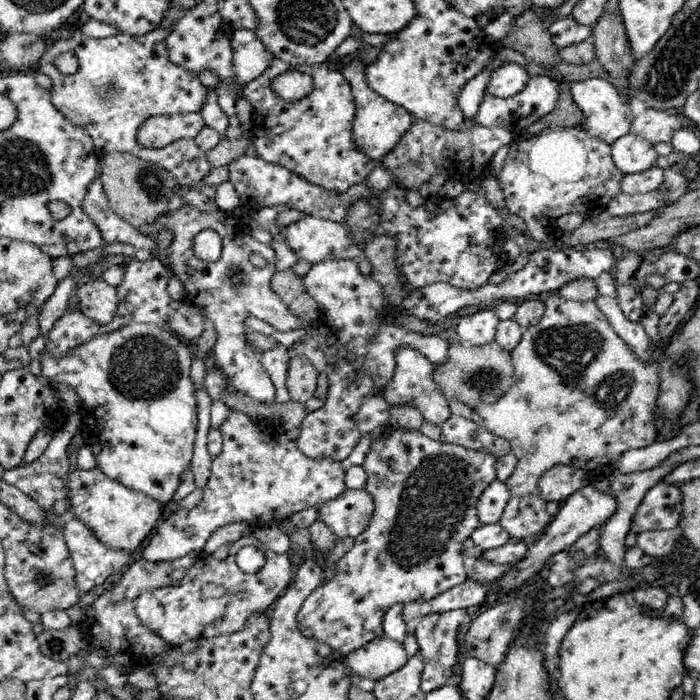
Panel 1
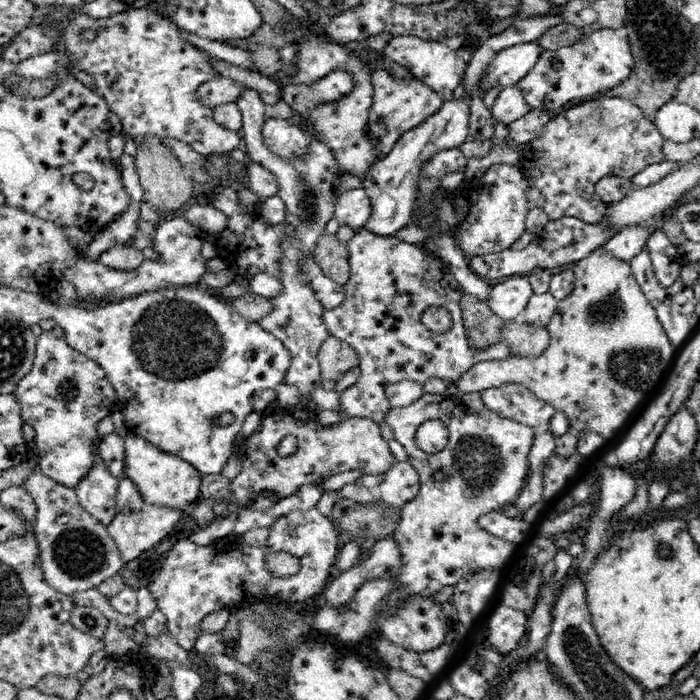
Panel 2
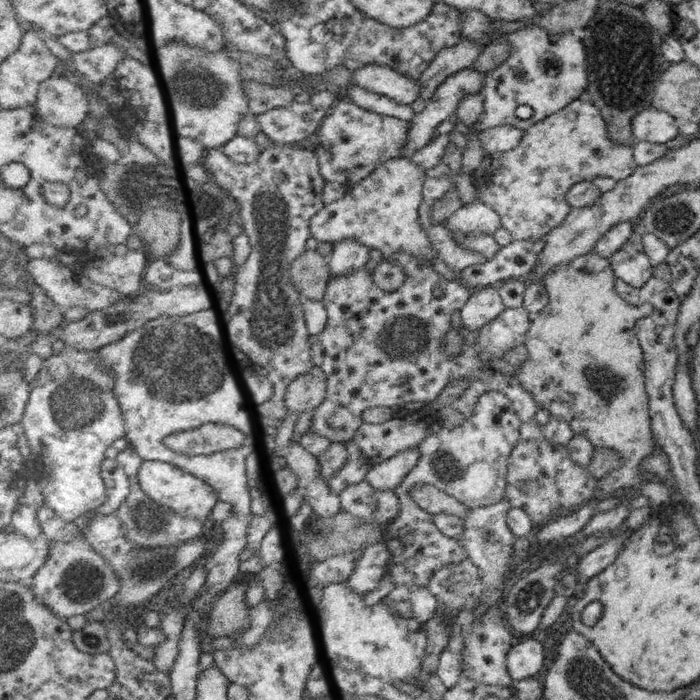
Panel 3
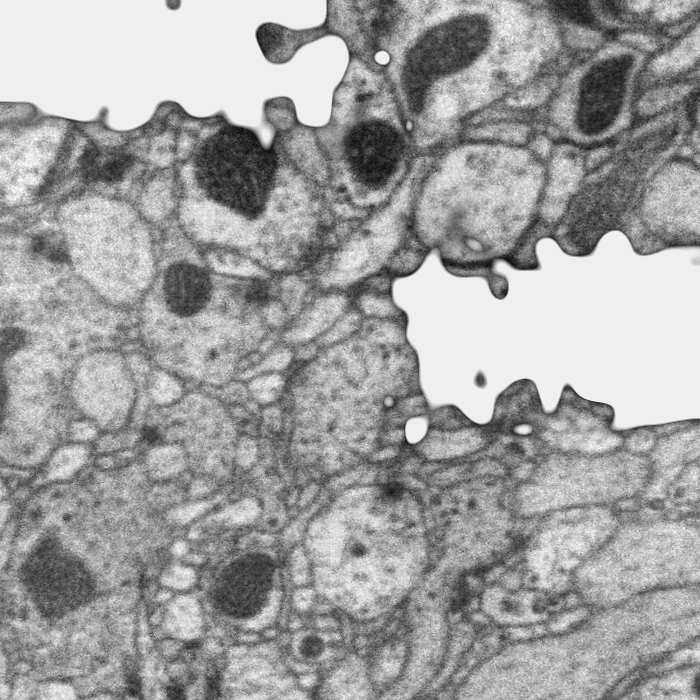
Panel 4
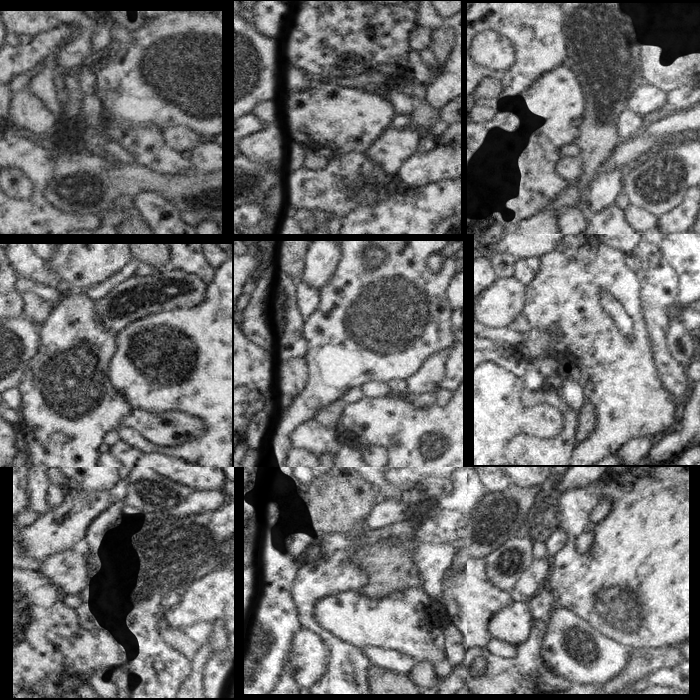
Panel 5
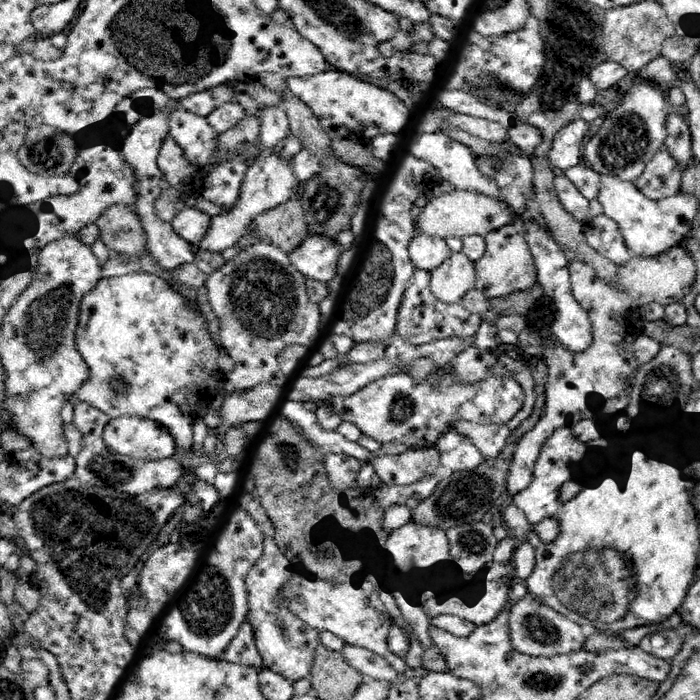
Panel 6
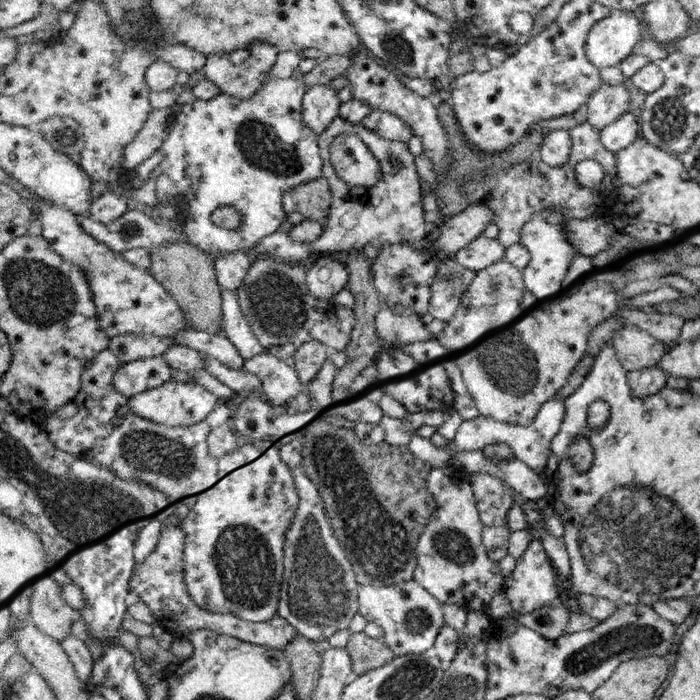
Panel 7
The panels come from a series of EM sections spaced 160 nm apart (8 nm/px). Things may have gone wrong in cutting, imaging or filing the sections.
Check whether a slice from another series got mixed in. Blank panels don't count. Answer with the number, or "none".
4

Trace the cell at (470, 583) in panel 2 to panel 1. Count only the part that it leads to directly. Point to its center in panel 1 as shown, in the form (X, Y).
(438, 635)

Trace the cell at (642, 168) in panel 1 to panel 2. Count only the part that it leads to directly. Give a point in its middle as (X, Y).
(678, 123)

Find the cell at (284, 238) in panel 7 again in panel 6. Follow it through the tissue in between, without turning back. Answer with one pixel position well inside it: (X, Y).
(452, 159)

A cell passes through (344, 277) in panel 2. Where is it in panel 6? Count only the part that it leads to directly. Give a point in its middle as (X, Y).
(286, 226)

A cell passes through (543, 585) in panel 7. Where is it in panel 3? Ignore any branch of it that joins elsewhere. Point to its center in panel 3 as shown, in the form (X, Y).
(526, 659)

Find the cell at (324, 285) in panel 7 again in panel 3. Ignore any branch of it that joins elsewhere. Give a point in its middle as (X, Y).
(348, 256)

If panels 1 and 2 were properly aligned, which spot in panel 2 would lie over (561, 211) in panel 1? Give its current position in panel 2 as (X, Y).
(594, 180)

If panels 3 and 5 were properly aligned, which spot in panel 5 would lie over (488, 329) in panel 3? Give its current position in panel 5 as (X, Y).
(485, 298)

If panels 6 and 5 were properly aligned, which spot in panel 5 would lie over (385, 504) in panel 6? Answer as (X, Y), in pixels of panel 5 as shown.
(433, 522)

